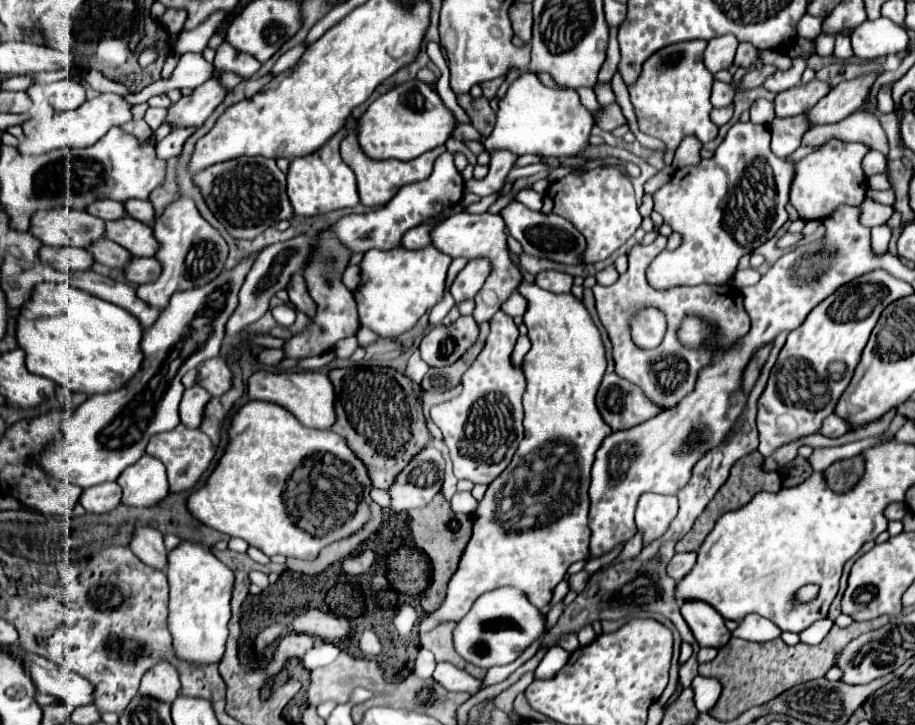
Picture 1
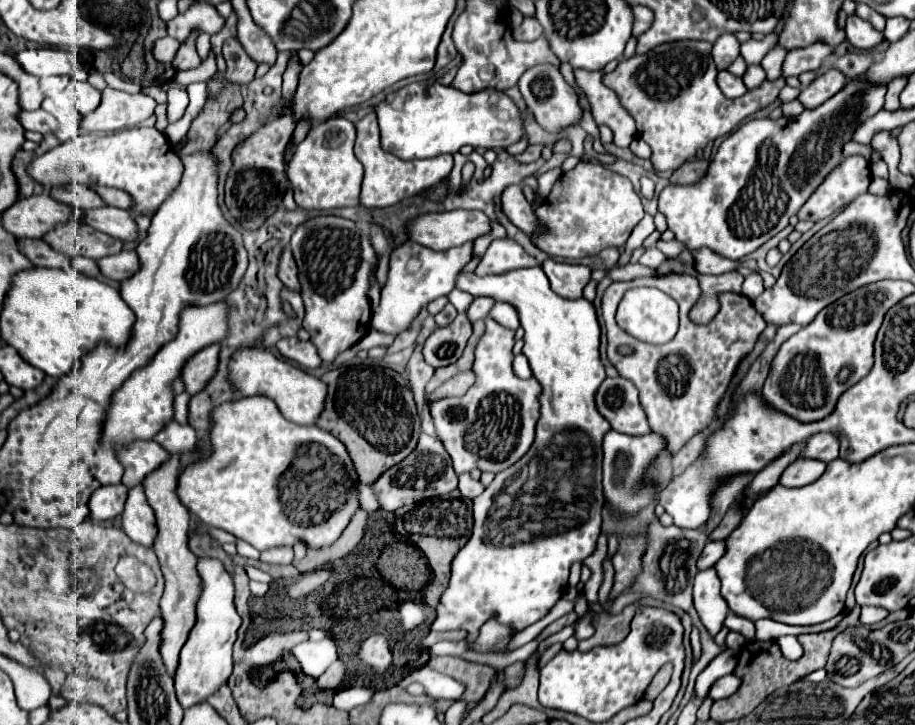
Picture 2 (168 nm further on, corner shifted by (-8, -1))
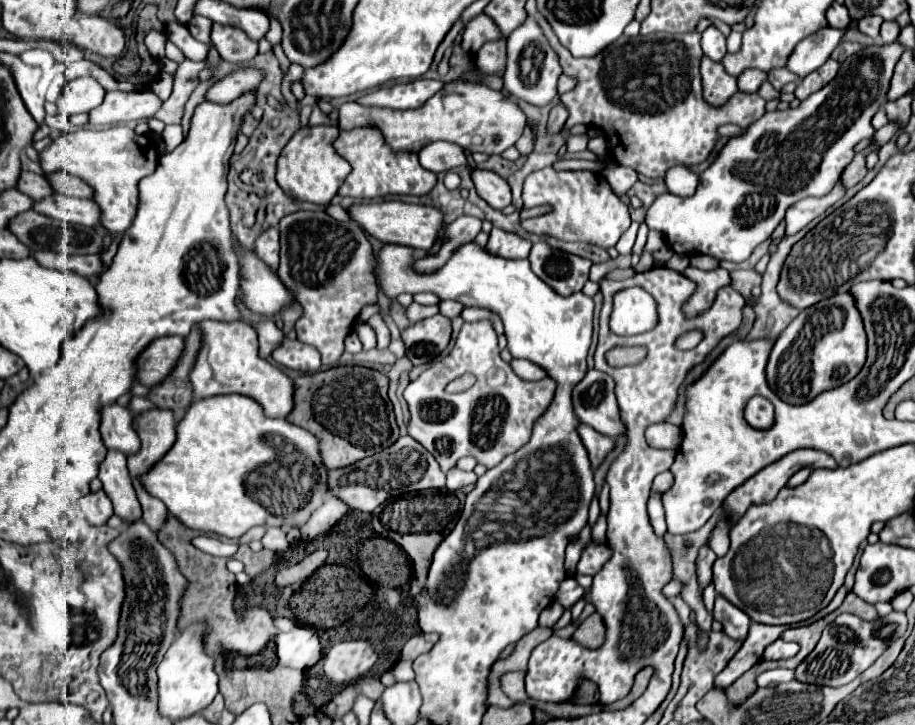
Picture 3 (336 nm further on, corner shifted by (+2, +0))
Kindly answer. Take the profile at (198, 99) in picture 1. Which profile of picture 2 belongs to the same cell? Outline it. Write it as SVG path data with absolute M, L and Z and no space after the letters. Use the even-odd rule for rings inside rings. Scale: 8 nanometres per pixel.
M230 37L230 39L224 41L222 55L226 59L228 71L226 73L216 73L216 79L208 83L212 93L216 93L224 85L224 81L242 85L242 83L250 83L254 79L258 63L244 51L242 43L236 37Z

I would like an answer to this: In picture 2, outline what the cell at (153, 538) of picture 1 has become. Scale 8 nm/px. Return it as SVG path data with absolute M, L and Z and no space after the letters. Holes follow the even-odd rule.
M142 485L128 489L126 507L122 513L122 529L132 541L152 547L152 541L156 537L156 521L154 509L148 505Z

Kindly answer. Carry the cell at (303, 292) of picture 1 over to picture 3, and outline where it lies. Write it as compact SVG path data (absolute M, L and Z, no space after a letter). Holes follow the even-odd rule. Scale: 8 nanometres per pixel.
M268 228L258 240L256 240L256 256L268 264L272 270L278 268L278 250L280 250L280 244L278 244L278 228Z

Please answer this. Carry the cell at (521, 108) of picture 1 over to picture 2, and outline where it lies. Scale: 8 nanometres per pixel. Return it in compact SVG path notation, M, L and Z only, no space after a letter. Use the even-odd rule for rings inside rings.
M540 63L530 67L518 81L520 93L528 105L528 109L534 113L536 121L550 133L558 133L564 127L578 123L580 115L582 115L582 107L578 105L578 95L576 91L564 81L562 73L558 67L550 65L550 63Z

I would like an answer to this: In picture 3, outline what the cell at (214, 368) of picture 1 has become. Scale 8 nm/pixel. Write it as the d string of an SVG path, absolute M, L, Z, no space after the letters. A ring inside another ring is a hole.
M166 336L154 340L138 358L138 382L152 388L158 380L170 374L170 368L178 364L178 356L184 352L182 336Z

